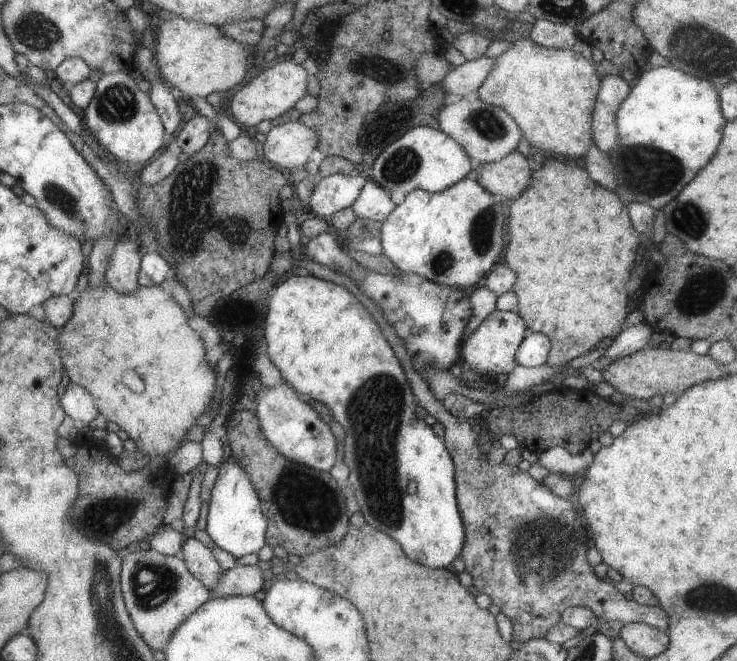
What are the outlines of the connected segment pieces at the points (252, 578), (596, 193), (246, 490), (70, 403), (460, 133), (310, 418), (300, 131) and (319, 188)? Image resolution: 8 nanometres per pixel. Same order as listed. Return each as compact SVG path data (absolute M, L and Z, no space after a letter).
M237 563L234 568L225 570L222 573L219 583L210 592L211 598L213 599L216 597L231 597L238 595L260 596L263 590L264 581L264 570L258 567L258 565L240 565Z
M554 155L546 156L546 161L543 166L538 167L533 177L532 184L529 185L526 191L515 199L512 203L512 220L509 220L510 230L508 230L508 250L505 252L506 256L502 257L502 262L506 260L508 266L518 274L518 280L514 284L512 290L518 297L518 314L524 317L527 321L528 329L537 333L545 333L551 339L551 354L547 360L547 365L561 367L566 365L570 360L592 350L598 342L602 342L604 338L615 338L624 328L626 324L626 316L628 316L628 280L632 278L632 270L636 264L636 256L638 256L638 246L643 238L638 238L638 231L635 226L626 224L628 218L628 210L626 206L620 202L620 198L606 190L601 184L596 184L586 168L580 168L574 162L563 162L562 158Z
M231 456L219 465L220 472L209 500L206 532L217 546L235 559L245 554L258 553L266 541L266 515L261 498L245 468Z
M70 381L63 394L63 408L76 426L88 426L99 413L93 396L83 386Z
M461 100L446 105L439 112L439 128L454 137L469 156L482 163L496 163L516 150L524 137L523 129L503 108L486 104L483 100Z
M285 380L273 387L260 385L254 413L259 420L262 434L291 461L322 472L328 472L334 466L338 458L338 440L334 438L330 426L320 420L313 408L302 402L298 392Z
M287 122L272 127L264 142L264 161L288 172L292 168L304 166L310 154L318 146L318 133L308 125Z
M334 173L320 177L311 194L309 206L319 217L334 215L339 210L351 207L366 184L366 178L357 173Z

